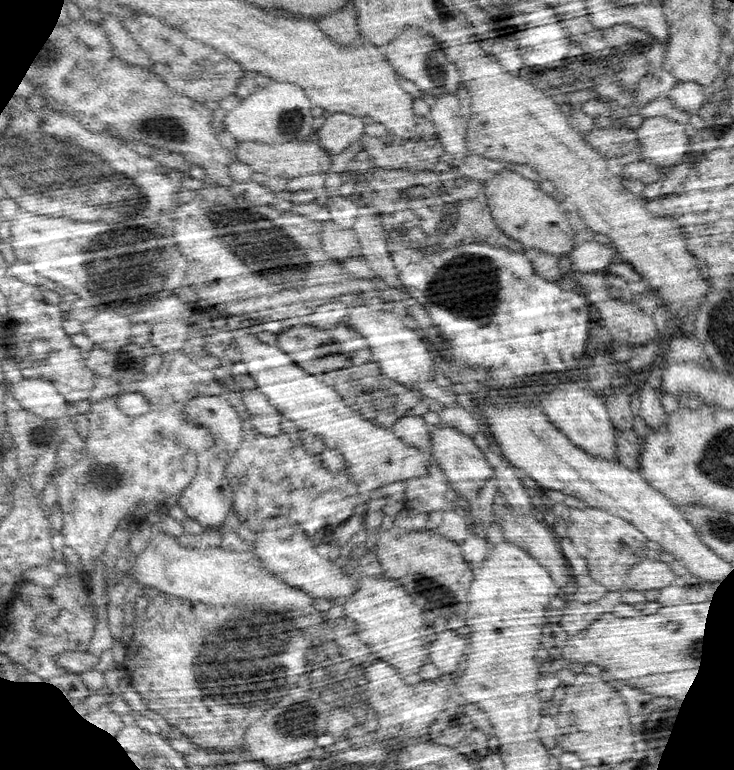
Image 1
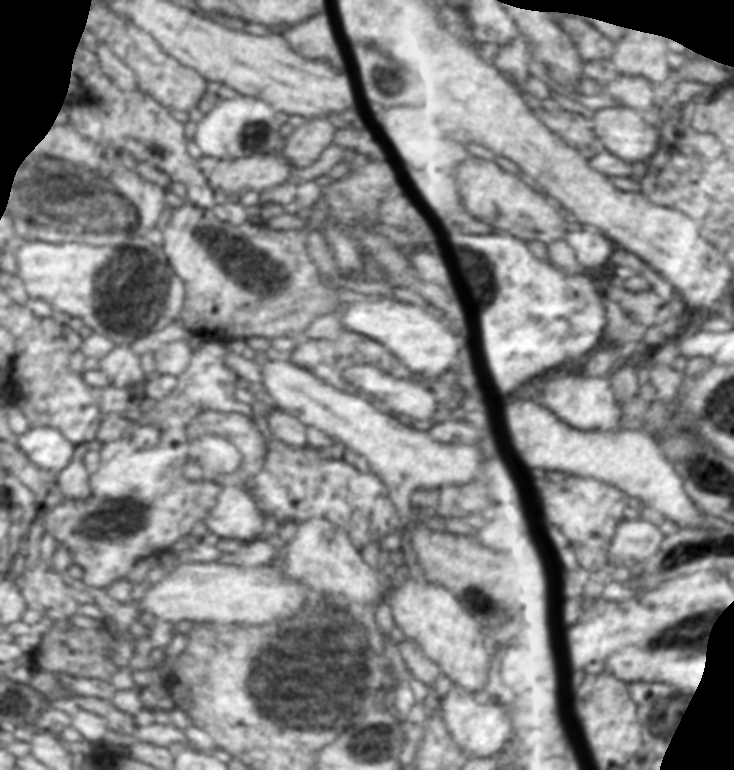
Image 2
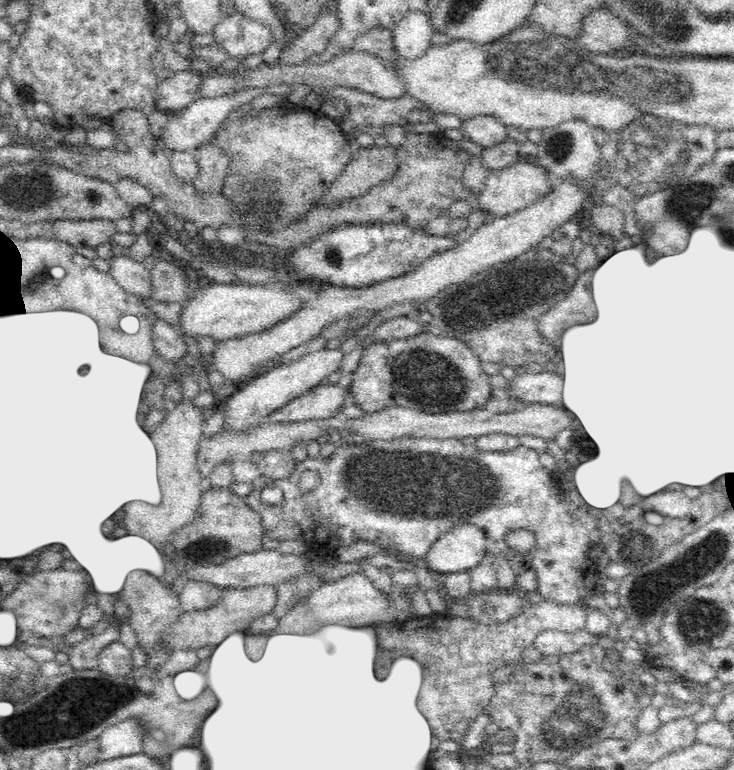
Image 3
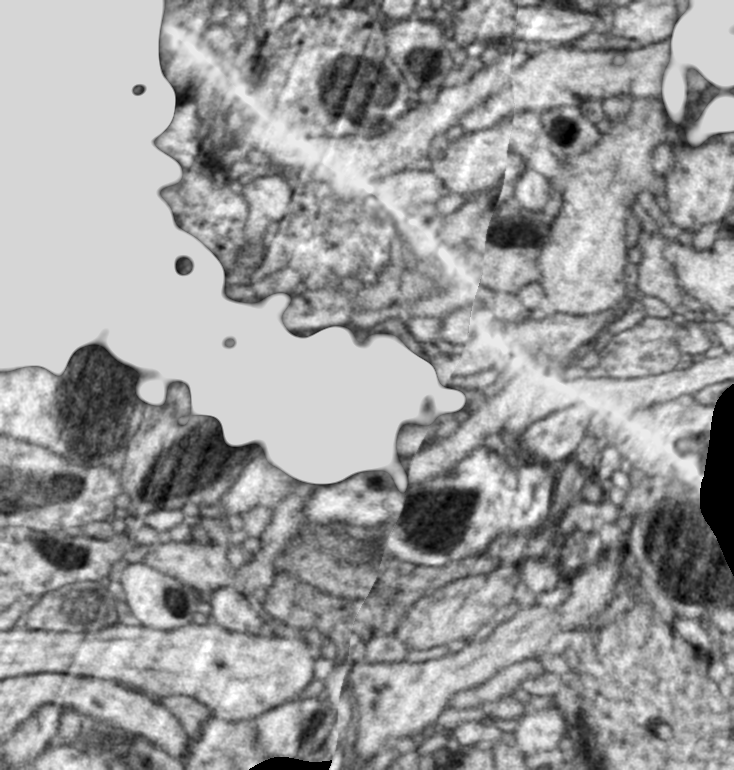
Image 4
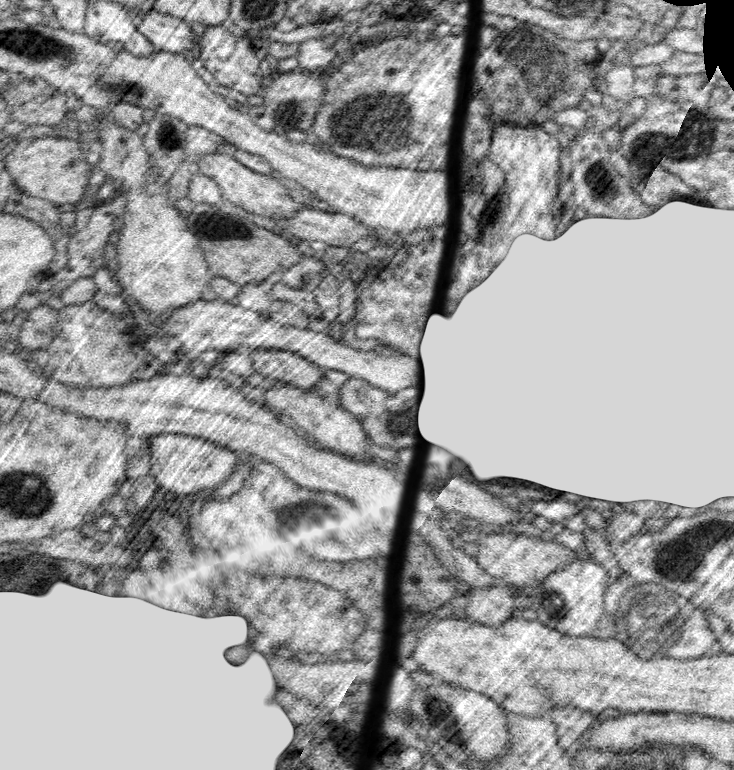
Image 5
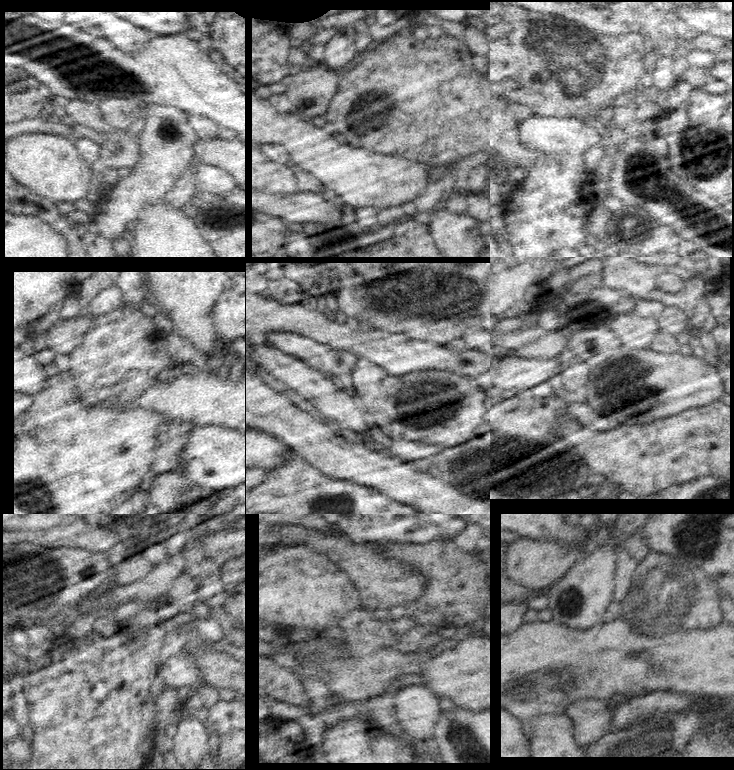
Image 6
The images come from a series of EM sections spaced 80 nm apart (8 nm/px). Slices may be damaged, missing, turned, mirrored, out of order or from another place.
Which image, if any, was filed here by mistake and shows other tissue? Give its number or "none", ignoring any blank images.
none

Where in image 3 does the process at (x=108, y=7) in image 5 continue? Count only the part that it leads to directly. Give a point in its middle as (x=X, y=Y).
(x=122, y=739)

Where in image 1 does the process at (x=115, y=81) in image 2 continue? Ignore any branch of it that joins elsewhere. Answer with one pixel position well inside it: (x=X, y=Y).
(x=130, y=53)

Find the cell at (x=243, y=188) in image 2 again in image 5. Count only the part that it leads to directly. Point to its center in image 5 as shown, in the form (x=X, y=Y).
(x=510, y=558)

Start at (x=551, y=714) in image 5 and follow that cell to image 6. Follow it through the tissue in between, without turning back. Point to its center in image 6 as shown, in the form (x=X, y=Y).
(x=589, y=719)

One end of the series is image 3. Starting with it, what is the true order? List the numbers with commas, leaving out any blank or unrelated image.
3, 6, 5, 4, 1, 2

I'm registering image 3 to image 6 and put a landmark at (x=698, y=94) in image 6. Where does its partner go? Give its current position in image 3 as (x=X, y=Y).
(x=689, y=687)

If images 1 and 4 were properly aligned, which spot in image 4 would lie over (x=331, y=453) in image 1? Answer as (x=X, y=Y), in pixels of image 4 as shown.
(x=358, y=272)

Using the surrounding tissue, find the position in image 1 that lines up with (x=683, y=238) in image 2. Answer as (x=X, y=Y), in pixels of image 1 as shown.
(x=678, y=250)

